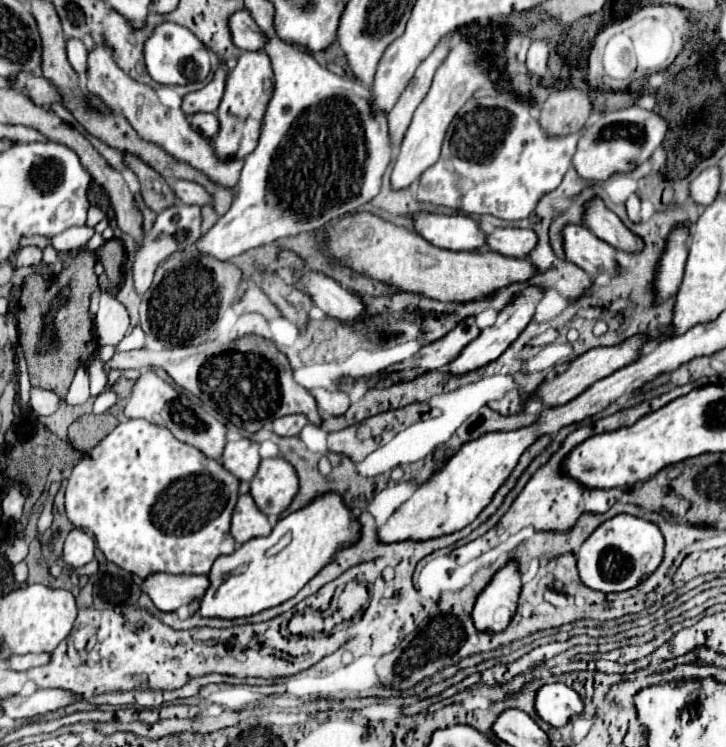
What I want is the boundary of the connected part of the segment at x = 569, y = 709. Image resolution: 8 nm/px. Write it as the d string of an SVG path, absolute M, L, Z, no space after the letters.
M552 683L540 687L536 695L538 715L552 727L564 727L572 717L582 715L582 697L564 683Z

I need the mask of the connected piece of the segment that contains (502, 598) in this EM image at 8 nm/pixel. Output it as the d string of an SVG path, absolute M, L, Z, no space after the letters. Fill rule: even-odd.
M508 563L494 575L494 579L476 599L472 611L476 629L490 635L502 633L516 613L518 593L520 593L518 565Z

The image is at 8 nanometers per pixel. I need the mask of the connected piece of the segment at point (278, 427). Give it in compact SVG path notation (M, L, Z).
M286 415L274 421L274 433L282 437L292 437L298 435L306 423L308 423L306 415Z

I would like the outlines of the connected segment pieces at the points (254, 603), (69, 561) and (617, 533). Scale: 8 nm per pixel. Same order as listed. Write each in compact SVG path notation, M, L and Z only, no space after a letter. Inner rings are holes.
M338 495L318 497L304 509L280 519L268 537L256 537L240 545L232 555L218 557L208 573L210 589L200 601L200 615L240 619L276 607L292 599L326 563L330 563L340 545L350 545L356 539L358 523L350 519L350 509L346 509L342 499ZM286 533L292 533L290 545L278 555L266 555L270 545L276 545Z
M72 529L70 535L66 537L62 559L72 569L80 569L94 559L94 549L96 549L96 543L92 535L84 533L82 529Z
M616 515L604 521L582 543L576 555L582 583L602 593L620 593L636 587L658 569L662 557L664 557L664 537L660 529L654 523L632 515Z

